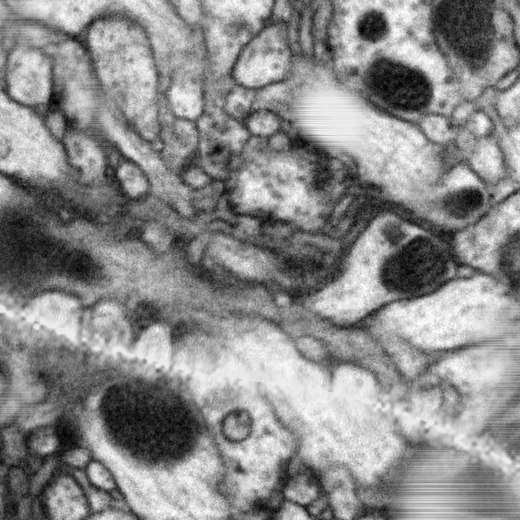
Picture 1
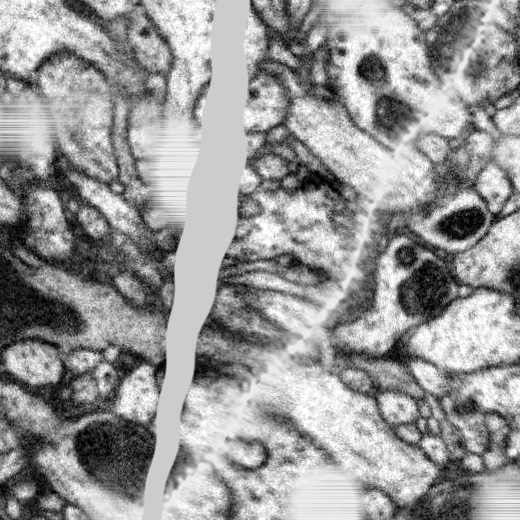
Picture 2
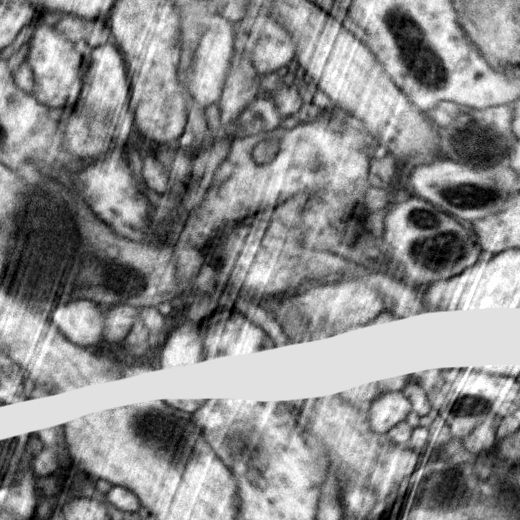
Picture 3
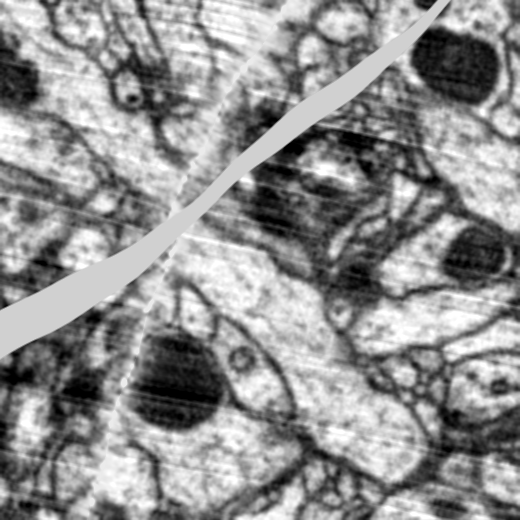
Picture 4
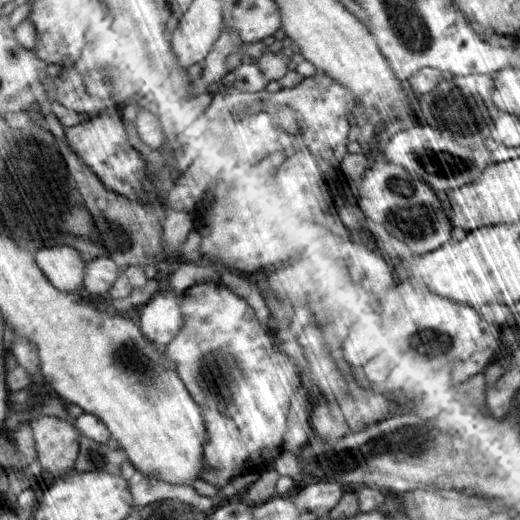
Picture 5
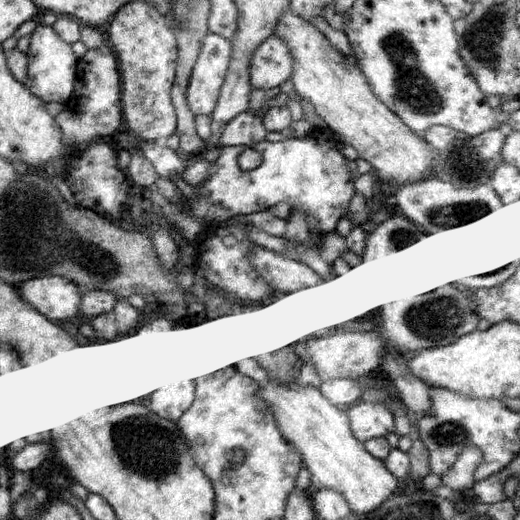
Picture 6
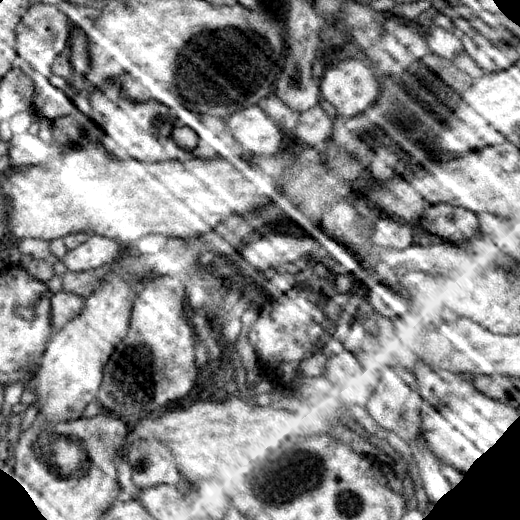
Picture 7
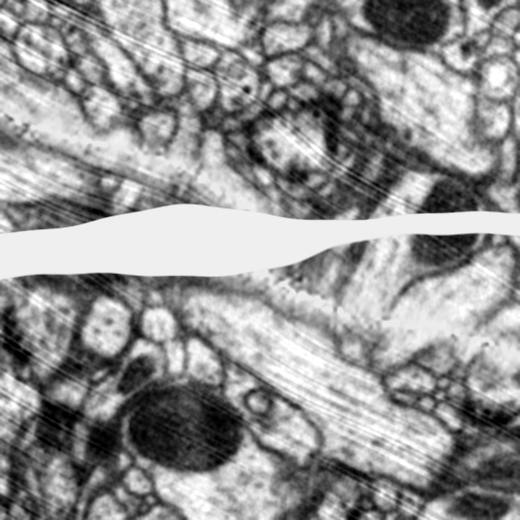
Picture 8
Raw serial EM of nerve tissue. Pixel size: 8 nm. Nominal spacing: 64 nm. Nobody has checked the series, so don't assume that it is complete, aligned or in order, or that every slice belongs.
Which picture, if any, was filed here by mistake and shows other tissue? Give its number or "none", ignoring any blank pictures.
none

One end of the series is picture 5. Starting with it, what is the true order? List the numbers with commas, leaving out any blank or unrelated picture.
5, 3, 6, 2, 1, 7, 8, 4

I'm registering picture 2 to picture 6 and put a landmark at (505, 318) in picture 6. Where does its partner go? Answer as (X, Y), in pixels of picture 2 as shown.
(482, 282)

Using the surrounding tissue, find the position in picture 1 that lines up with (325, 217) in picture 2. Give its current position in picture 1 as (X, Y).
(307, 173)

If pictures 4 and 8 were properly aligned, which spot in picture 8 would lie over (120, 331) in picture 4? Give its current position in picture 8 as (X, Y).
(132, 375)

